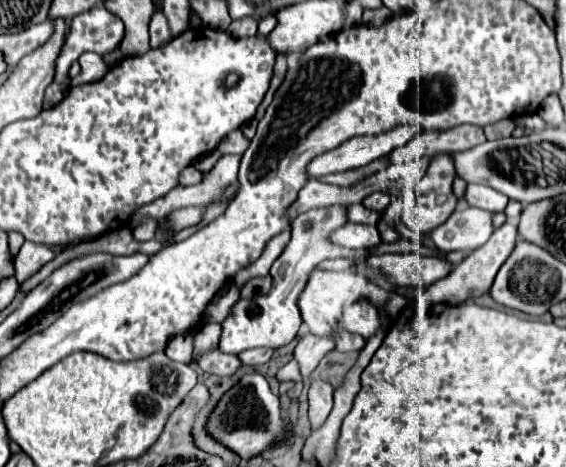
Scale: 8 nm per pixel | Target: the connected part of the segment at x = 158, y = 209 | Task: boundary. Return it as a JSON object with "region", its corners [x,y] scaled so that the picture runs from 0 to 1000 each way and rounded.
{"region":[[[392,332],[371,366],[357,370],[353,392],[336,396],[336,400],[318,400],[314,396],[300,413],[283,422],[279,430],[269,430],[265,439],[254,439],[244,456],[237,456],[233,486],[240,486],[244,473],[258,460],[286,469],[290,460],[297,460],[307,448],[322,448],[322,443],[336,443],[336,439],[364,443],[364,439],[378,435],[385,422],[392,426],[392,413],[399,413],[399,405],[406,396],[420,392],[420,383],[417,383],[420,353],[424,353],[420,332]]]}

